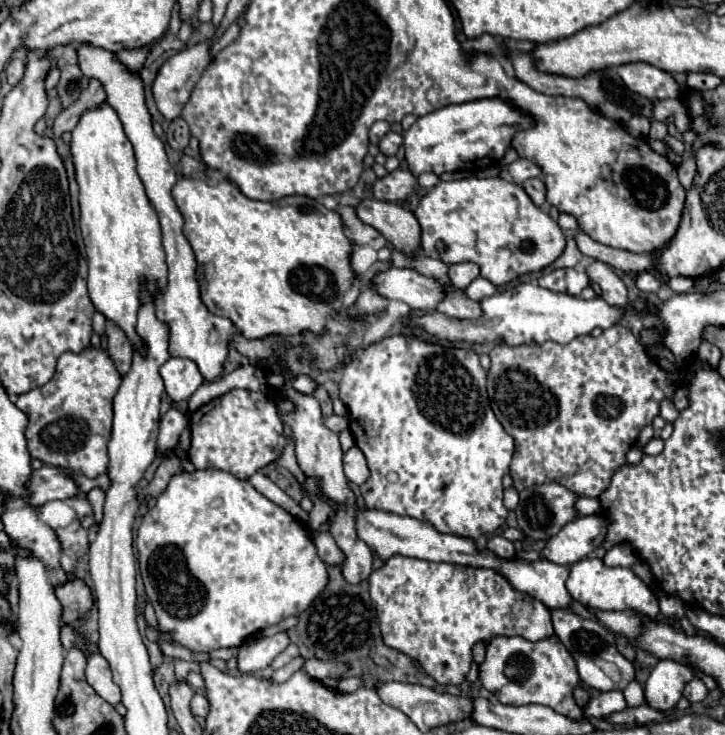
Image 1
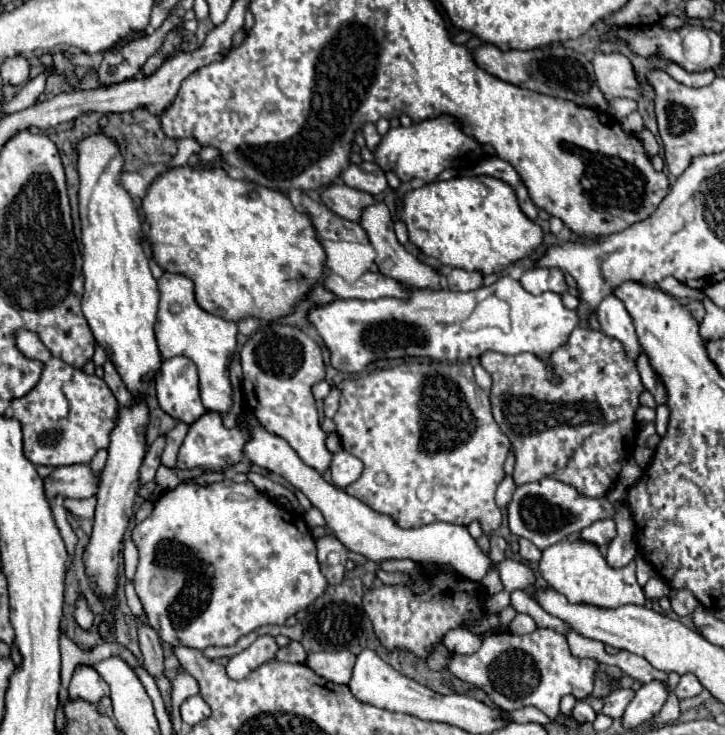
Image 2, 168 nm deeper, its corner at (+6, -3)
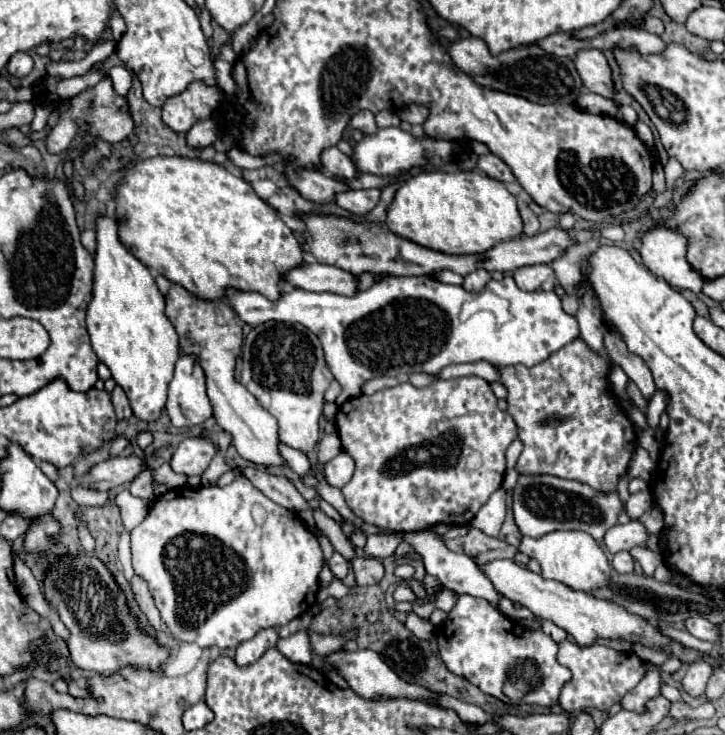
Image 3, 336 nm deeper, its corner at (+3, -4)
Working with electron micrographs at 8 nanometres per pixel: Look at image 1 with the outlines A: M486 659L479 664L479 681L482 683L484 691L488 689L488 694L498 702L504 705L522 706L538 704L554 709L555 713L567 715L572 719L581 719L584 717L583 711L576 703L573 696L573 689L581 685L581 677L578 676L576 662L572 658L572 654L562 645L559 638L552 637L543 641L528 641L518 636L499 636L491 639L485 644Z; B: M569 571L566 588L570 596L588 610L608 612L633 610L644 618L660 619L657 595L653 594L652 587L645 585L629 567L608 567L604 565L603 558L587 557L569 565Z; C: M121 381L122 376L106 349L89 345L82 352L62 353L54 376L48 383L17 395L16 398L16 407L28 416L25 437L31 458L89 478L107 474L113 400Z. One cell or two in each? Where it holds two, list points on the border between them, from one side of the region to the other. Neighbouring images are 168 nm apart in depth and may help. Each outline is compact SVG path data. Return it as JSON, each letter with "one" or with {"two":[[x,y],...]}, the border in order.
{"A":"one","B":"one","C":"one"}

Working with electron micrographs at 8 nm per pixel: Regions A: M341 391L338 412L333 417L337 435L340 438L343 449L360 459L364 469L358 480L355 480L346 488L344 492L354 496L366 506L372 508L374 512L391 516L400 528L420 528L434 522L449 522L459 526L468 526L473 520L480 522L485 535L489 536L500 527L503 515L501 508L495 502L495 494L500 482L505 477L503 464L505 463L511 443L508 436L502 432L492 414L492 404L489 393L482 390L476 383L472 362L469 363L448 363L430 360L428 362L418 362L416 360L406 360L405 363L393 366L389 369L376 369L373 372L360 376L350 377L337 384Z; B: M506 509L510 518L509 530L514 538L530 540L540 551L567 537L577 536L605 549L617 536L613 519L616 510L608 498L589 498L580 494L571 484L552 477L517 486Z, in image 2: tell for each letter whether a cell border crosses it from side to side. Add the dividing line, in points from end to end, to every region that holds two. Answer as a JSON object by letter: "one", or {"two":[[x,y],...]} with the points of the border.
{"A":"one","B":{"two":[[612,518],[597,519],[590,523],[578,536]]}}

